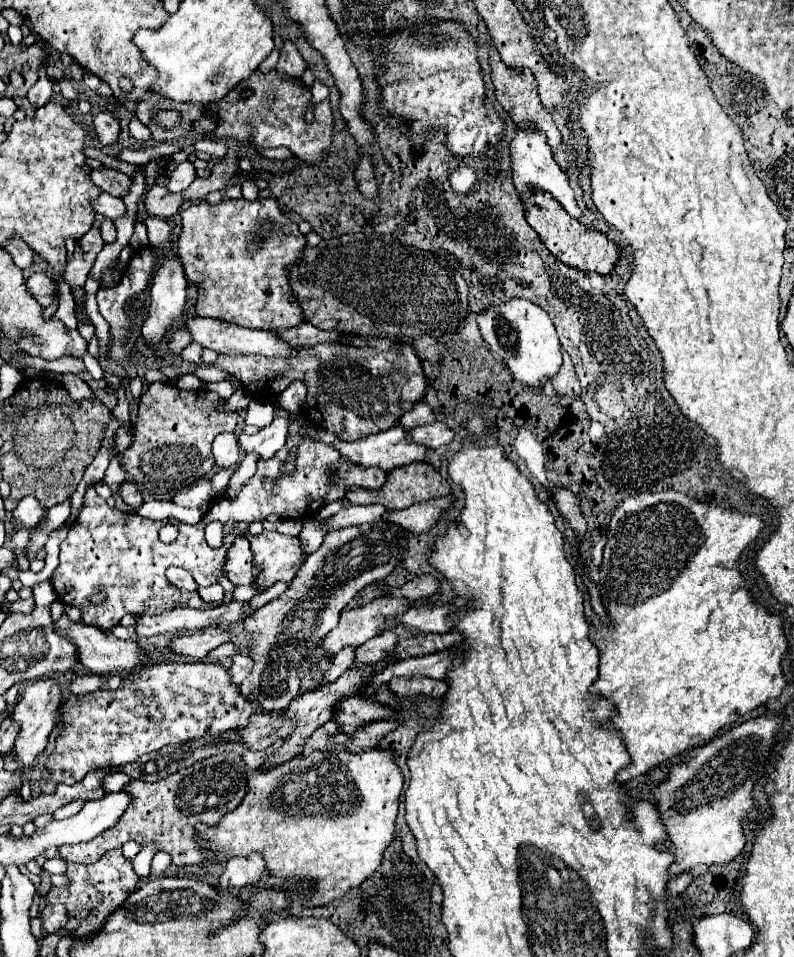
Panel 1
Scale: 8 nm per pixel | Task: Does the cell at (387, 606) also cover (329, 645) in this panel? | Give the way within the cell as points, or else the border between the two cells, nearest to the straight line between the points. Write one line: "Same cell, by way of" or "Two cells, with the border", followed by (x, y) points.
Same cell, by way of (337, 634)

